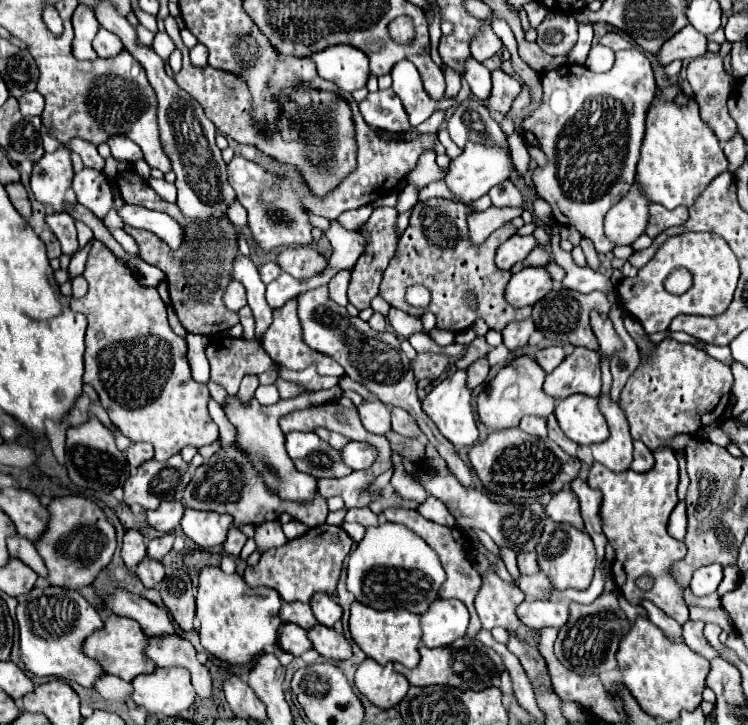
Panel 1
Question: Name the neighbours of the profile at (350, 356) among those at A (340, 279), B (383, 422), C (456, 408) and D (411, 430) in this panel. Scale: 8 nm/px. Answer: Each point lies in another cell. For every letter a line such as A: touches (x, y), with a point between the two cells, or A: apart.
A: touches (332, 299)
B: touches (383, 402)
C: touches (434, 424)
D: touches (411, 415)

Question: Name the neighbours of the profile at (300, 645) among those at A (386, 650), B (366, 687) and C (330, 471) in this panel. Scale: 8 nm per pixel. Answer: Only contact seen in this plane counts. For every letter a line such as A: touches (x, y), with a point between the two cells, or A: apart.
A: apart
B: apart
C: apart

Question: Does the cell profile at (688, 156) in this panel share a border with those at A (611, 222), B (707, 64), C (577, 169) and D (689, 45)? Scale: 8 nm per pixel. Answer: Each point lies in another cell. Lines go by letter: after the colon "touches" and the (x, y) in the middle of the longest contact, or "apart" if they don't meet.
A: touches (643, 193)
B: touches (703, 118)
C: touches (643, 137)
D: apart

